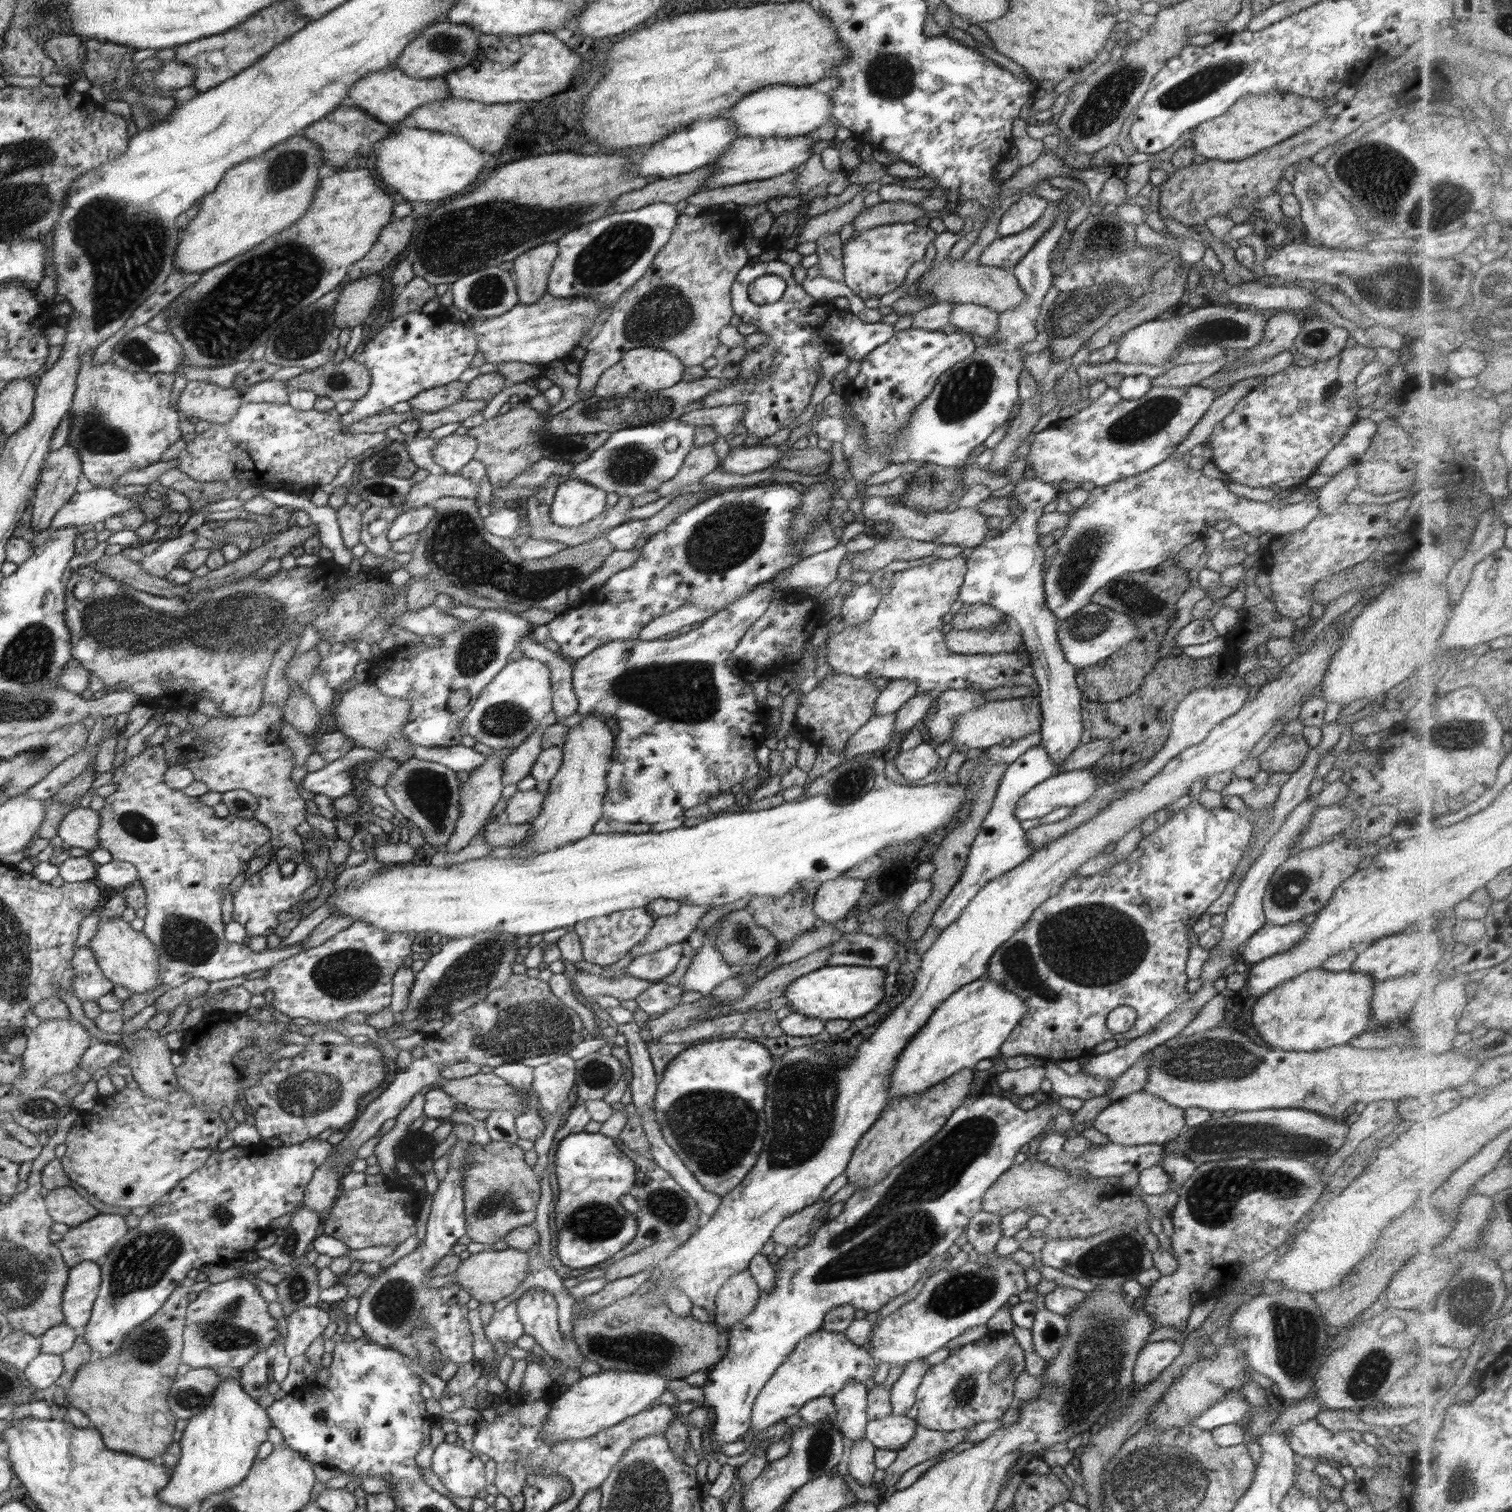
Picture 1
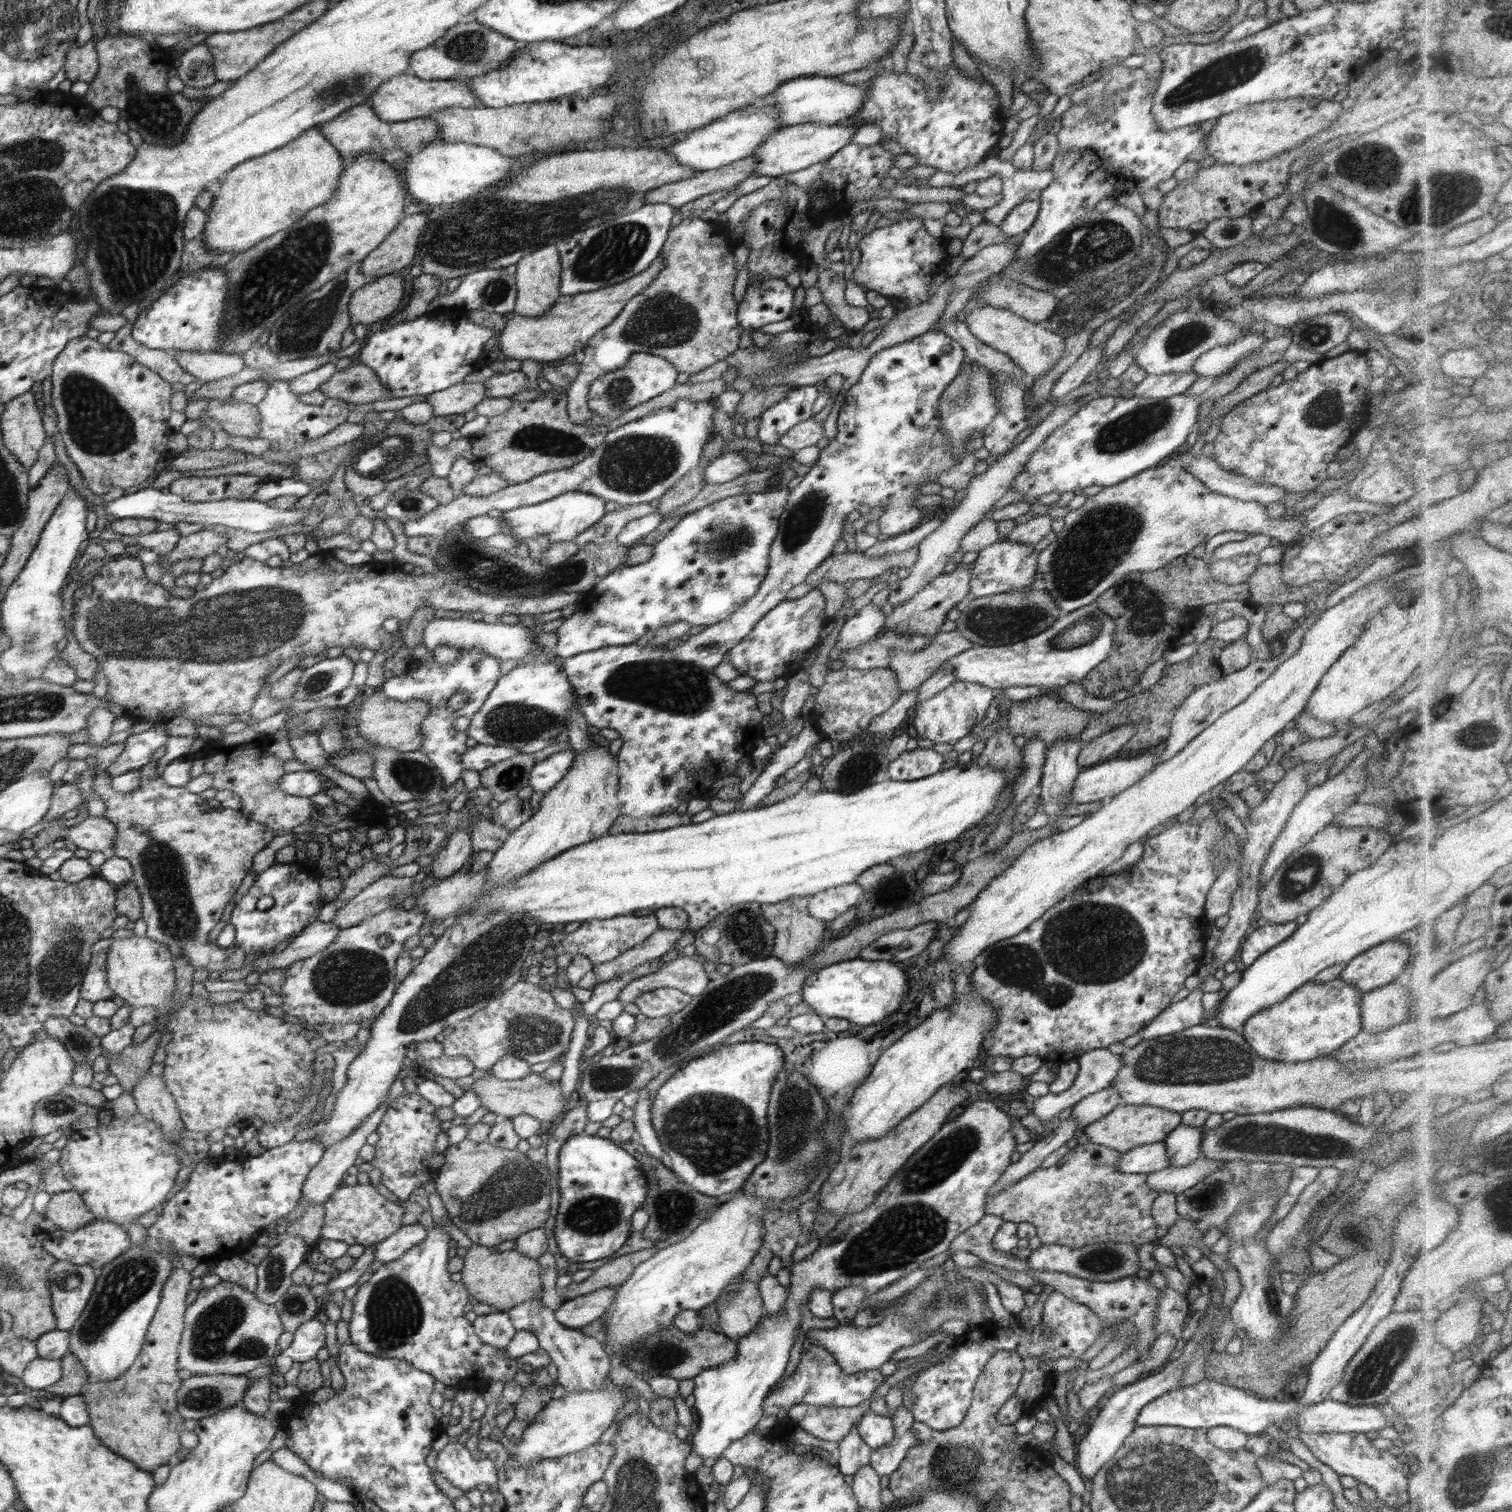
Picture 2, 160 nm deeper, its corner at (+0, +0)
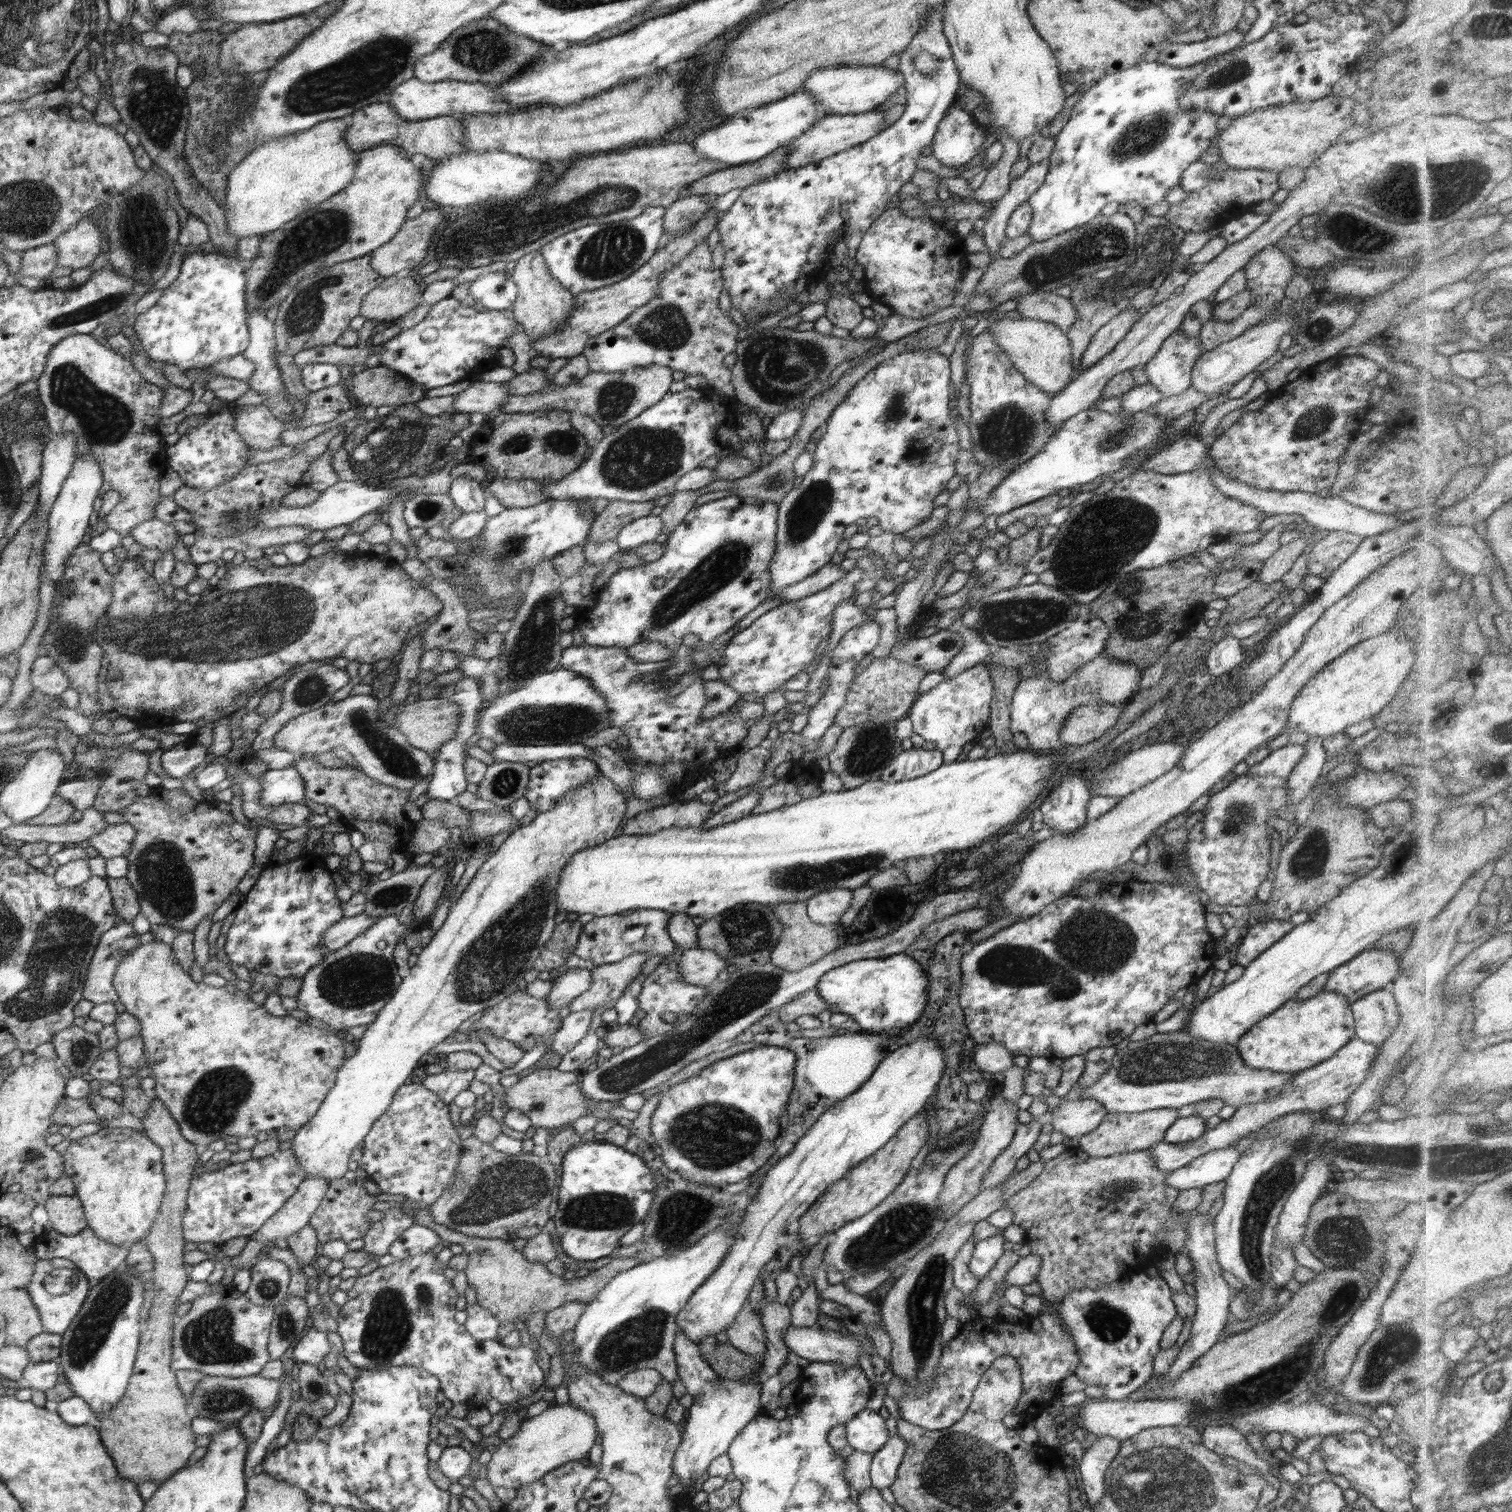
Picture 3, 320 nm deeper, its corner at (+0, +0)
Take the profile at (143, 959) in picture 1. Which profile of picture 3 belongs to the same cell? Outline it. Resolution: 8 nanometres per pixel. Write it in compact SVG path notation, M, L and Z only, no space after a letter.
M155 941L146 945L140 944L138 949L134 949L130 955L122 958L116 976L114 976L113 984L114 988L117 989L120 1001L126 1007L128 1015L132 1015L132 1017L140 1021L139 1035L143 1040L144 1049L142 1058L150 1067L152 1079L156 1081L152 1094L169 1109L174 1120L180 1125L181 1132L186 1140L198 1144L200 1148L215 1140L226 1140L226 1136L234 1136L234 1140L228 1140L228 1142L236 1142L236 1140L246 1138L246 1136L256 1137L260 1132L277 1134L288 1132L288 1130L297 1131L300 1127L306 1126L309 1120L313 1119L314 1115L320 1110L326 1095L335 1086L338 1070L342 1068L347 1060L344 1051L346 1044L336 1032L329 1032L311 1026L306 1021L300 1021L289 1015L273 1016L264 1010L264 1006L258 1006L256 1002L250 999L250 992L242 992L231 982L220 988L214 988L203 981L194 982L191 974L187 973L180 966L180 962L176 961L171 946L162 942Z

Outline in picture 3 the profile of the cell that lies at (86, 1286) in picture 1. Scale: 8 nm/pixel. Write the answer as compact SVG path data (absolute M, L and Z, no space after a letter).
M38 1259L28 1284L30 1298L40 1312L45 1331L58 1335L64 1335L69 1330L70 1323L88 1298L89 1290L89 1280L86 1275L74 1264L74 1261L66 1259Z

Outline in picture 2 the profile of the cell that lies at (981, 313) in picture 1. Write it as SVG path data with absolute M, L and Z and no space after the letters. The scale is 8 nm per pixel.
M986 305L973 310L964 322L968 325L969 331L978 337L978 340L1009 356L1012 362L1025 372L1025 378L1029 382L1053 370L1065 351L1065 338L1061 334L1052 332L1043 324L1016 316L1009 310Z

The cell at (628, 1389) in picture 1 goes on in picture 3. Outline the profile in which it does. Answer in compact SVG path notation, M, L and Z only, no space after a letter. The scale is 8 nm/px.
M570 1402L565 1406L548 1407L539 1416L524 1420L514 1436L496 1447L492 1460L486 1464L486 1470L488 1471L486 1472L486 1478L494 1489L526 1487L526 1485L544 1478L548 1473L562 1467L567 1462L588 1457L591 1448L595 1445L597 1435L598 1431L596 1431L594 1417L584 1413L584 1410L574 1407Z

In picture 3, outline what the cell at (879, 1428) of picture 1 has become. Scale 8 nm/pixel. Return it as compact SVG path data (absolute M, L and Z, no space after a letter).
M866 1408L846 1423L846 1439L853 1451L873 1455L889 1440L885 1418L879 1411Z

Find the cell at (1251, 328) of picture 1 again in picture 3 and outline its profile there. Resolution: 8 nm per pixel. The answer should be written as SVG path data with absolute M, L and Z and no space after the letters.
M1179 327L1143 368L1149 383L1163 394L1162 398L1176 396L1191 385L1191 370L1200 354L1199 337L1185 337Z

